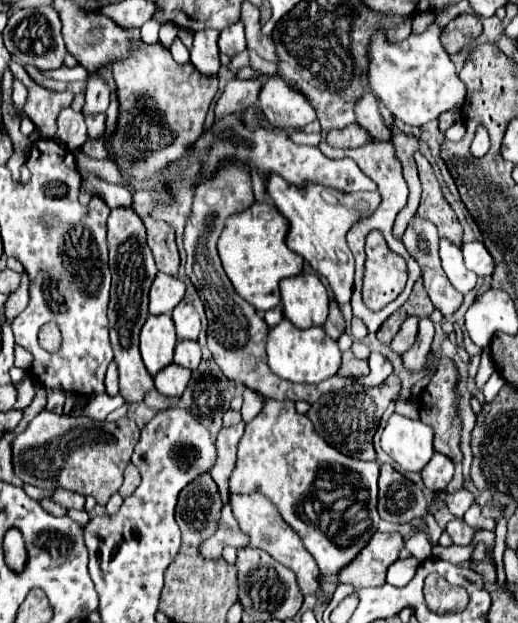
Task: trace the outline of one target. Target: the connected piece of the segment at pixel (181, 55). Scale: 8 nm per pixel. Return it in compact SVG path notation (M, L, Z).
M176 37L174 42L172 43L172 46L170 47L170 52L172 54L173 59L178 64L185 64L190 60L189 50L178 37Z

